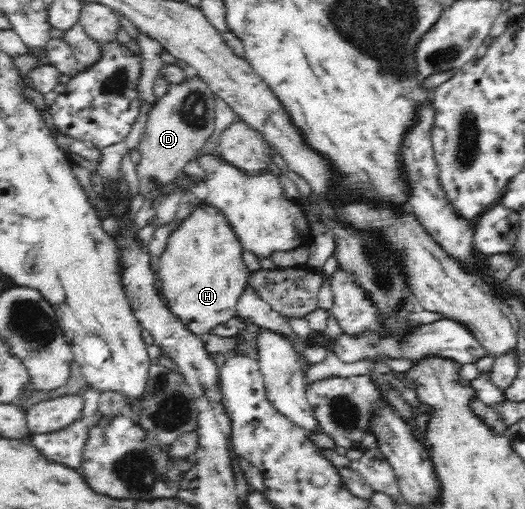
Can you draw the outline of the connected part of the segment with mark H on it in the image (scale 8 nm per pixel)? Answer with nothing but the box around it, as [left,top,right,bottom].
[157,200,252,335]

